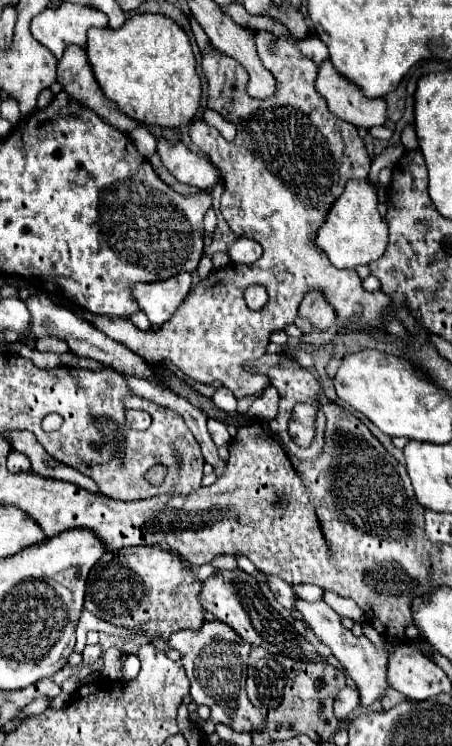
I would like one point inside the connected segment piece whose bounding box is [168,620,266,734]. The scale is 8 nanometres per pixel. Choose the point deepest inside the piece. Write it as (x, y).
(214, 658)

